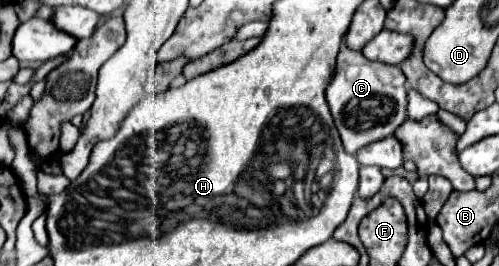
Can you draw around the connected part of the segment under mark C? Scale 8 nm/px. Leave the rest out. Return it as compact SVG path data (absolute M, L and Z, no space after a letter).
M344 44L338 56L336 76L330 88L326 90L326 100L334 116L334 124L340 132L344 150L348 154L356 154L366 144L392 136L396 128L406 120L408 106L406 76L400 70L400 66L370 62L362 54L348 50Z

